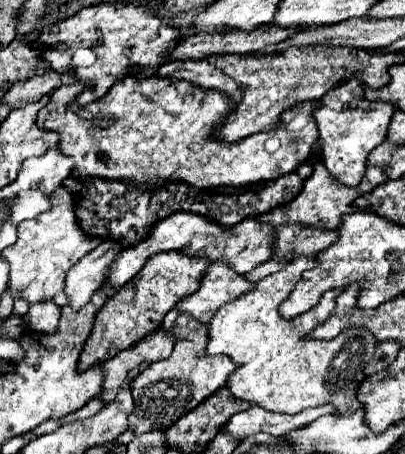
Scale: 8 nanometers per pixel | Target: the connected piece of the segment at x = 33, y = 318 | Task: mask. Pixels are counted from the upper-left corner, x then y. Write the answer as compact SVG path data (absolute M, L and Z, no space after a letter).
M44 301L40 305L32 305L26 313L28 327L38 333L54 333L58 329L60 319L60 307L56 307L52 301Z

